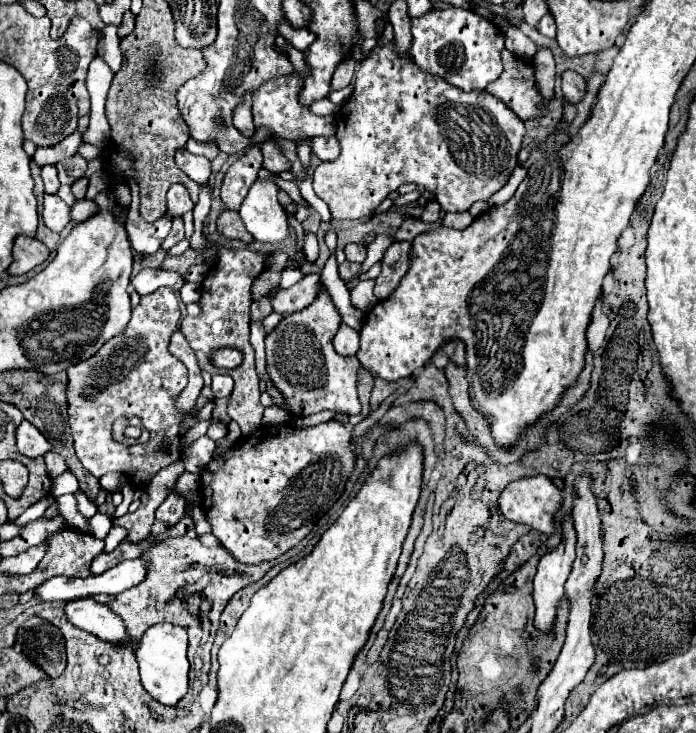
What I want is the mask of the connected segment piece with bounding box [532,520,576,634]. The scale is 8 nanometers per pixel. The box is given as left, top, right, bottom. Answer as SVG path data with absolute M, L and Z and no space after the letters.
M566 520L566 524L562 524L562 532L564 532L564 540L558 544L556 550L548 552L546 556L542 556L540 564L538 564L538 574L534 576L534 606L536 606L536 616L534 616L534 628L538 632L544 634L552 634L552 626L556 622L556 614L558 614L558 606L560 600L564 598L564 584L568 580L570 574L570 566L574 562L574 546L576 546L576 532L574 532L574 524L572 520Z

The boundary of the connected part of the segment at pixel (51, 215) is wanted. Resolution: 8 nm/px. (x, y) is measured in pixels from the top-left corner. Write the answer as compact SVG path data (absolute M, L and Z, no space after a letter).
M56 194L44 196L44 224L54 230L54 232L62 232L64 226L70 222L70 206L66 202L62 202Z

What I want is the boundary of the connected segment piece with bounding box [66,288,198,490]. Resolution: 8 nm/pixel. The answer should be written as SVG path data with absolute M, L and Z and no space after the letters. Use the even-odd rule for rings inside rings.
M164 288L156 290L154 294L142 296L140 304L132 308L132 318L126 330L120 336L108 340L92 358L70 366L68 372L68 388L66 388L66 402L68 402L68 418L70 430L74 438L74 450L82 466L96 478L102 478L108 472L120 472L126 476L128 484L134 490L144 490L154 474L172 462L180 460L182 444L188 434L188 426L184 426L184 416L196 416L198 410L180 412L176 410L176 398L188 384L186 366L168 352L168 342L172 332L178 328L180 320L180 306L174 290ZM120 416L138 416L142 418L144 428L150 432L150 440L136 446L112 444L112 424Z

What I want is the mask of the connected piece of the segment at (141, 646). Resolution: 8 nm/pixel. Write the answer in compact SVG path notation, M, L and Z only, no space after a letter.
M168 622L150 626L140 638L140 642L136 644L136 662L140 670L140 682L144 690L164 706L176 706L188 692L190 664L186 658L186 648L188 648L186 630L182 626L168 624Z

